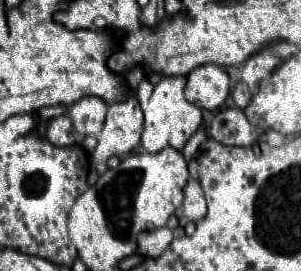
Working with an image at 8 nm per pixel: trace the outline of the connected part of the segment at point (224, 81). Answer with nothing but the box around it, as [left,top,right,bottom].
[186,65,230,109]

